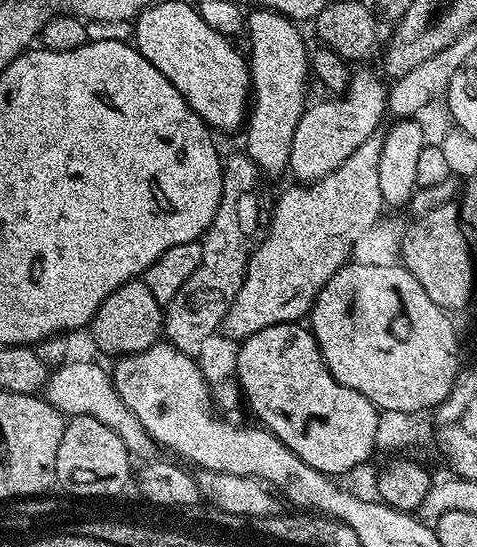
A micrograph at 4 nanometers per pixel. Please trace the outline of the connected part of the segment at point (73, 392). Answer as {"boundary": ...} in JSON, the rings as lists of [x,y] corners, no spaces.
{"boundary":[[[66,361],[64,366],[58,366],[50,373],[49,381],[46,382],[43,391],[45,401],[52,404],[55,409],[60,410],[66,416],[78,418],[79,416],[95,416],[95,420],[107,424],[119,440],[129,449],[130,455],[149,454],[155,450],[153,438],[139,424],[135,412],[123,404],[119,392],[115,388],[110,371],[93,362]]]}

